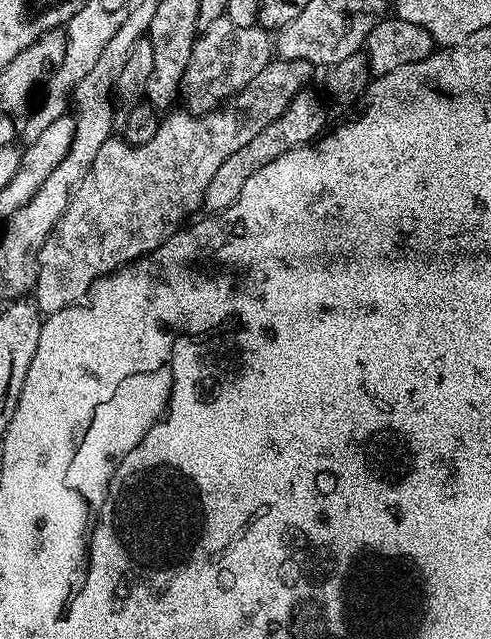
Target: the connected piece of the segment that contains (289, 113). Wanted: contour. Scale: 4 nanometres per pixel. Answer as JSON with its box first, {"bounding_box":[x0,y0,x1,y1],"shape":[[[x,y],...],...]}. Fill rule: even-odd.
{"bounding_box":[204,93,327,212],"shape":[[[303,93],[295,97],[279,119],[275,119],[269,127],[256,133],[256,137],[252,137],[248,145],[244,145],[220,167],[206,190],[204,207],[205,210],[208,209],[207,212],[227,211],[242,195],[243,189],[248,185],[248,177],[252,177],[252,173],[259,172],[260,169],[264,169],[264,165],[268,165],[268,161],[276,161],[276,157],[284,157],[284,153],[292,149],[313,143],[327,130],[326,107],[316,96],[309,94]]]}

